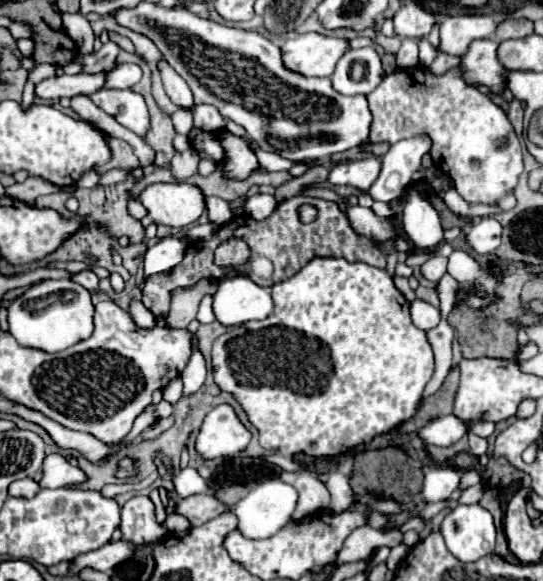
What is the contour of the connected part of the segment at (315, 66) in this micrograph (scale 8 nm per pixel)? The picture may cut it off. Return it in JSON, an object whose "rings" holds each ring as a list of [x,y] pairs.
{"rings":[[[315,32],[289,36],[281,48],[285,66],[305,76],[331,76],[337,60],[347,50],[349,40]]]}

